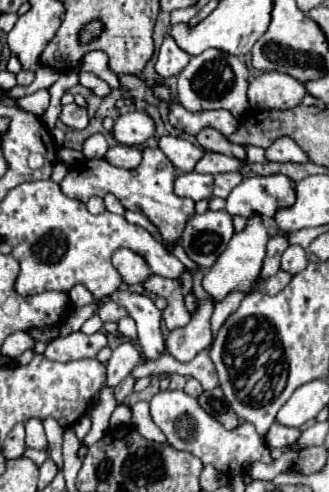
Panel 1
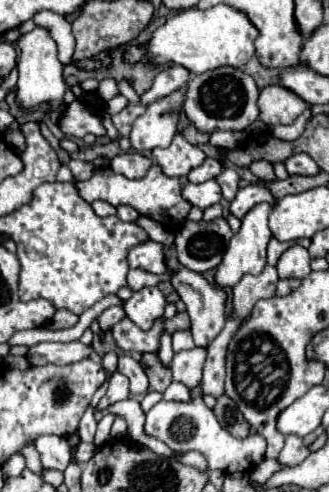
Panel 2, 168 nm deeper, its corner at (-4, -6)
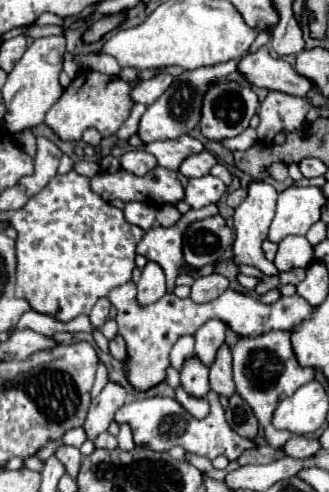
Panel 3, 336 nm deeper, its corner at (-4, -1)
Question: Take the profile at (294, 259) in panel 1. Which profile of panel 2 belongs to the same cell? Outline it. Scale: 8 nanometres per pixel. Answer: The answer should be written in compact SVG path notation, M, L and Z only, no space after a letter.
M302 246L288 248L278 260L278 274L280 278L306 278L310 274L310 256L308 250Z

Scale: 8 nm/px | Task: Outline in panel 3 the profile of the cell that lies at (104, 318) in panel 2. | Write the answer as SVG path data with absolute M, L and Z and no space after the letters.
M106 297L98 299L96 305L94 305L94 309L90 311L90 323L92 323L94 329L98 329L98 327L104 325L104 321L108 319L108 311L110 311L110 301Z

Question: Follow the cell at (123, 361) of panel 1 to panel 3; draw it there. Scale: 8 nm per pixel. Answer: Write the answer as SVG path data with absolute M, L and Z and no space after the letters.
M108 383L100 391L100 395L90 405L88 419L82 425L84 431L86 431L86 437L90 441L94 441L100 433L104 433L108 429L108 425L114 419L114 413L126 403L126 399L128 399L128 393L118 383Z

